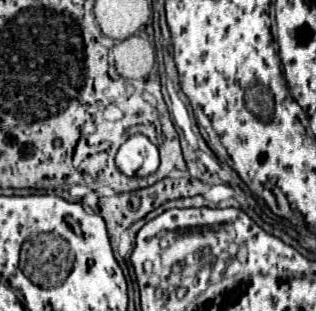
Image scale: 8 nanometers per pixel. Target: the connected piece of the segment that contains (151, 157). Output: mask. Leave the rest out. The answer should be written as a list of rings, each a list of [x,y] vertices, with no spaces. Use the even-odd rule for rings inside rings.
[[[133,135],[119,147],[115,165],[123,173],[149,171],[149,167],[159,167],[159,151],[145,135]]]

